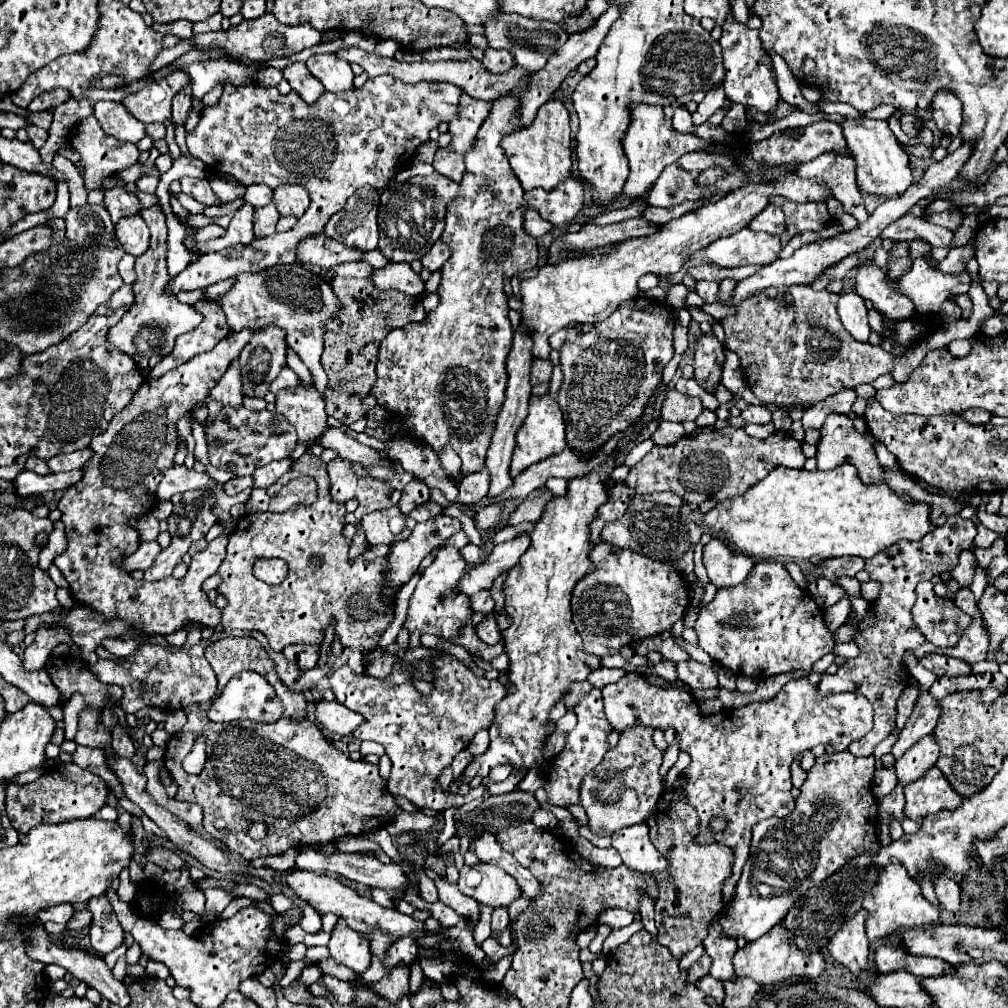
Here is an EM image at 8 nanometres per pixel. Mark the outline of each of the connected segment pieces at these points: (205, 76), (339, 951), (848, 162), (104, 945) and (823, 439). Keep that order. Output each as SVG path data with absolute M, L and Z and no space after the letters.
M201 61L191 63L181 69L191 77L193 93L197 99L201 99L205 93L209 93L217 83L255 83L257 81L257 69L241 65L237 61Z
M337 923L329 941L329 955L337 963L353 969L357 975L365 973L371 964L370 943L353 929L345 927L345 923Z
M819 155L809 163L795 163L789 165L787 169L791 173L797 173L799 177L807 177L807 179L815 179L817 183L823 183L831 191L831 197L841 201L843 211L851 213L857 221L869 217L863 207L863 197L855 183L855 167L851 157Z
M97 897L87 903L87 909L93 913L93 923L89 927L89 939L95 951L109 953L123 943L123 929L117 921L117 915L111 909L107 897Z
M829 415L823 423L823 427L819 429L821 437L819 437L819 443L817 443L817 469L833 469L833 467L839 467L841 463L851 463L853 467L857 467L859 471L859 477L863 483L875 483L875 481L883 481L883 469L877 461L877 455L875 455L875 449L873 445L865 439L865 435L859 435L853 427L853 421L847 417L847 415Z

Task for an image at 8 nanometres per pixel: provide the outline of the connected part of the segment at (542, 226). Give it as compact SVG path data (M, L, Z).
M527 209L527 211L523 213L523 229L525 229L525 233L529 233L531 237L541 237L541 235L549 233L551 227L553 227L553 225L549 225L545 219L541 219L535 209Z

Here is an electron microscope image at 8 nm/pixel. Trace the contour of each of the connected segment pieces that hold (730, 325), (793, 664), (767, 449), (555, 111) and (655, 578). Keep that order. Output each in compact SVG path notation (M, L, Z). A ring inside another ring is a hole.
M803 285L789 287L785 293L775 297L763 289L735 305L733 317L721 319L725 329L725 347L737 353L741 369L747 375L747 383L761 403L773 403L783 409L811 407L845 387L853 389L861 383L873 383L879 375L891 373L893 357L887 351L873 347L871 343L861 343L845 331L837 315L837 299L839 295L829 293L827 289L813 291Z
M775 561L757 563L749 579L737 587L717 589L715 599L701 609L693 629L699 647L715 663L753 681L795 669L809 671L835 645L825 623L819 617L815 619L815 603L809 593L801 591L789 577L785 565Z
M727 425L727 427L711 431L711 433L685 435L681 441L677 441L675 445L669 445L669 447L655 445L635 467L631 467L625 483L629 487L633 487L635 493L653 493L653 491L677 493L685 499L685 503L693 511L697 511L699 503L703 503L705 499L723 501L723 499L729 499L729 497L735 497L735 495L743 495L749 487L759 483L761 479L765 479L779 465L791 467L791 469L801 469L805 465L805 455L801 453L799 441L795 441L787 433L775 433L767 439L753 439L743 429L735 429L735 427Z
M551 99L549 103L545 103L545 107L541 107L541 111L537 111L537 119L533 121L533 127L529 127L529 131L515 131L511 135L505 135L501 147L509 159L513 175L517 177L521 187L525 187L525 191L537 187L551 191L571 175L573 161L569 143L569 111L561 101Z
M603 541L597 543L593 551L593 559L595 559L595 569L577 581L577 587L573 589L571 595L573 623L583 639L585 651L595 653L599 657L615 655L625 645L633 645L645 637L665 633L669 627L673 627L677 619L685 615L685 609L689 607L687 583L671 563L657 563L631 549L613 549Z

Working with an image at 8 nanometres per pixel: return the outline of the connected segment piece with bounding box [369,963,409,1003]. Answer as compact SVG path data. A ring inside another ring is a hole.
M399 963L393 969L387 969L387 977L381 979L379 983L369 985L373 993L377 993L379 997L397 1003L399 997L409 993L409 969L405 963Z

